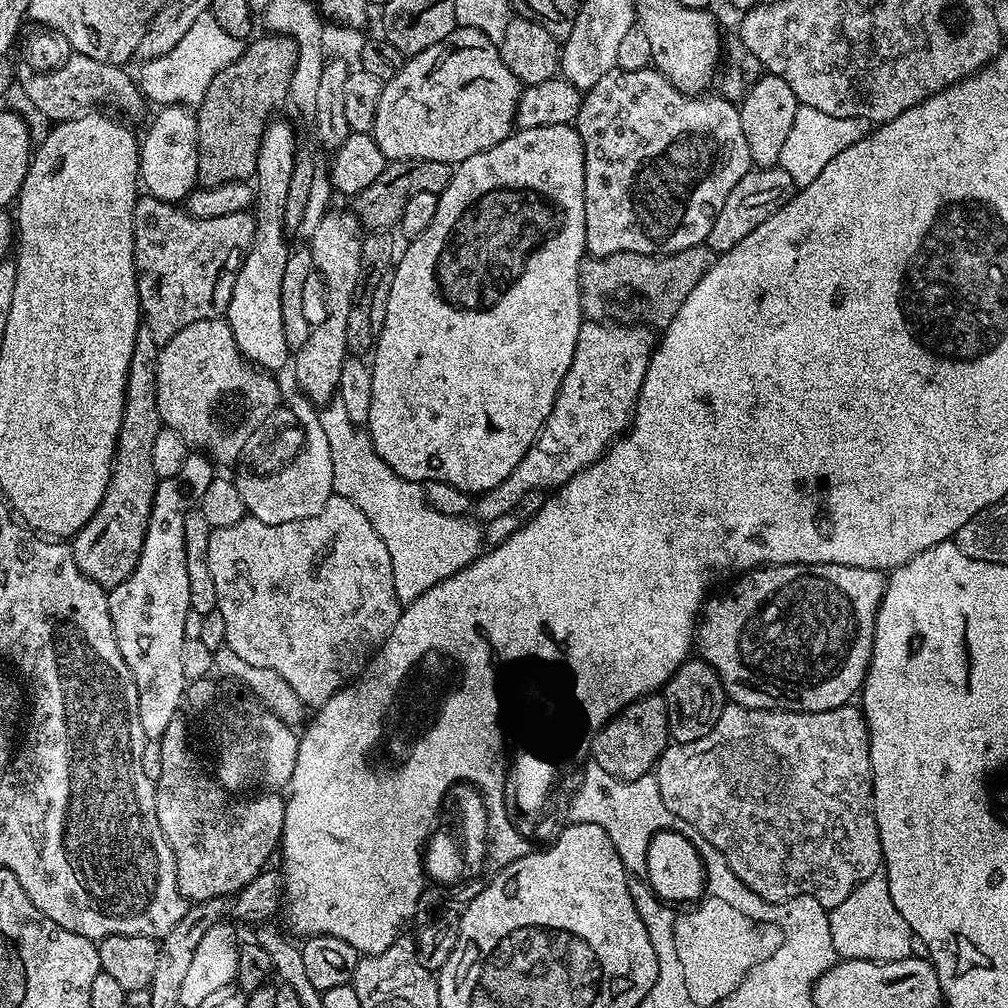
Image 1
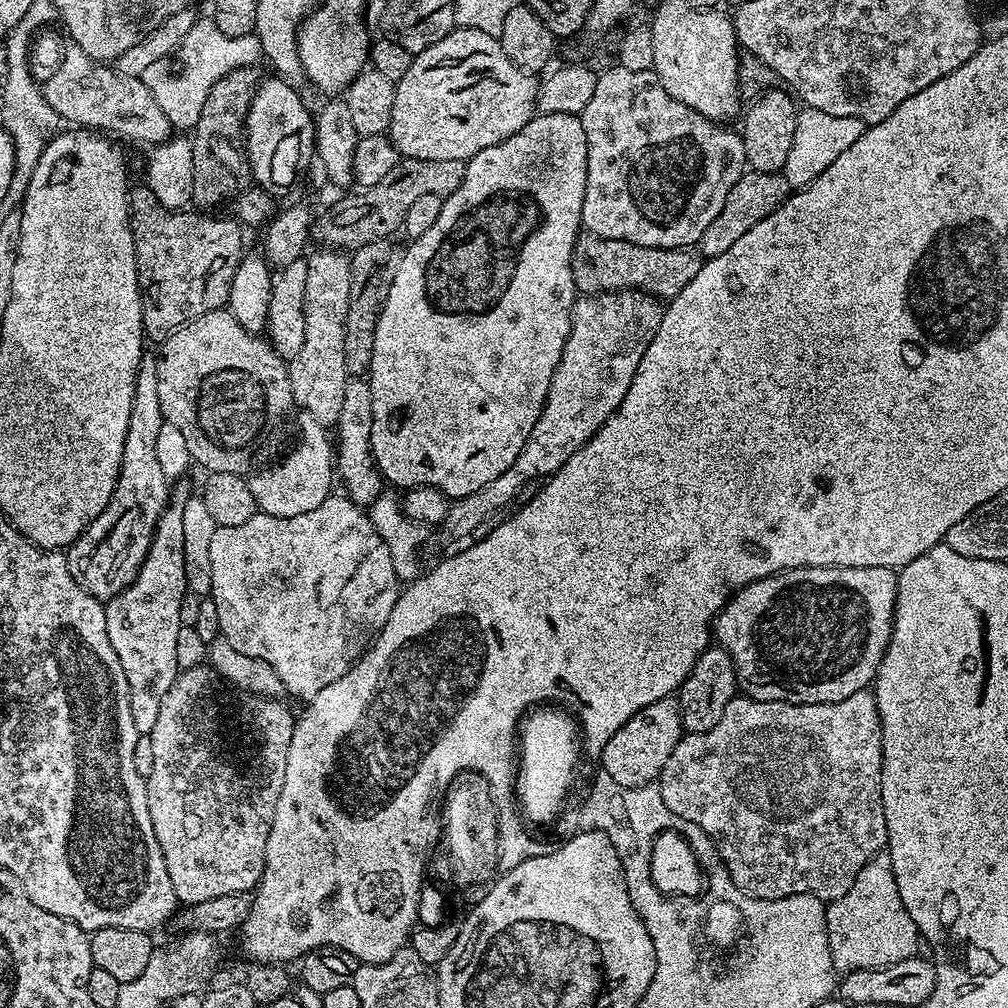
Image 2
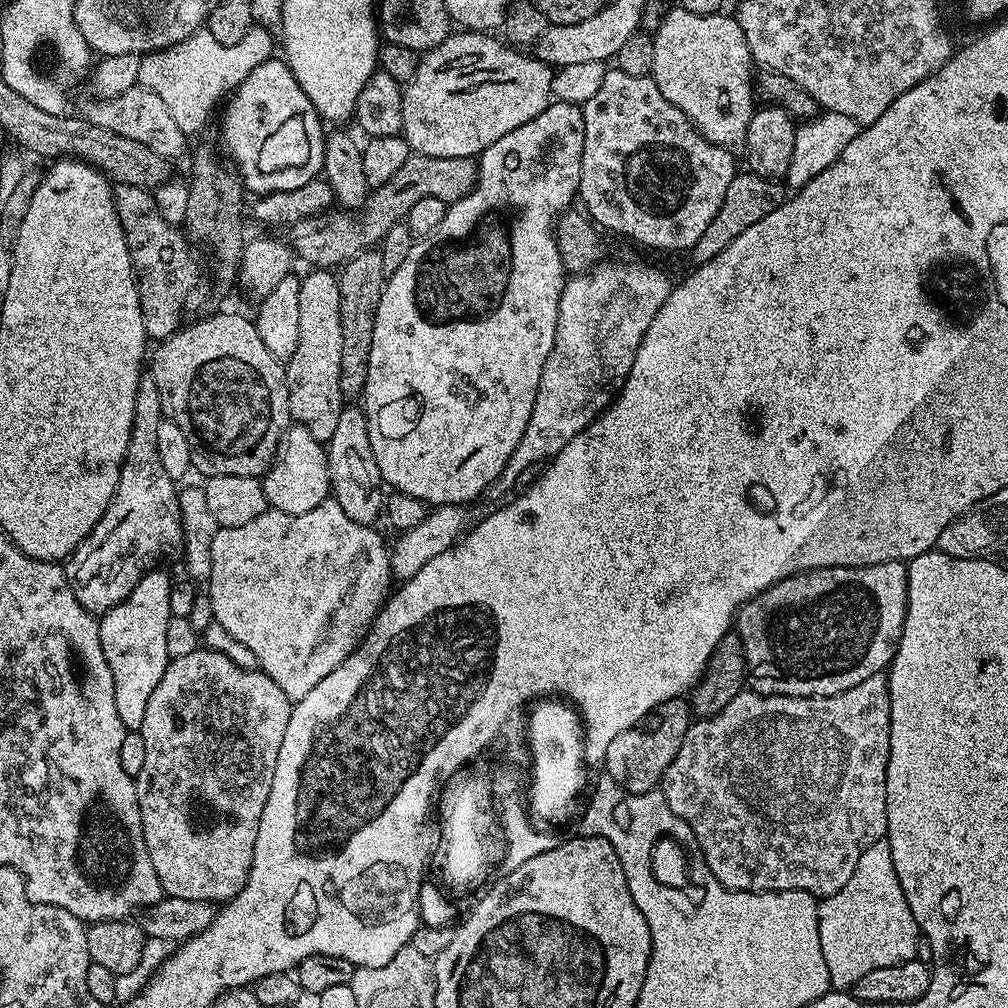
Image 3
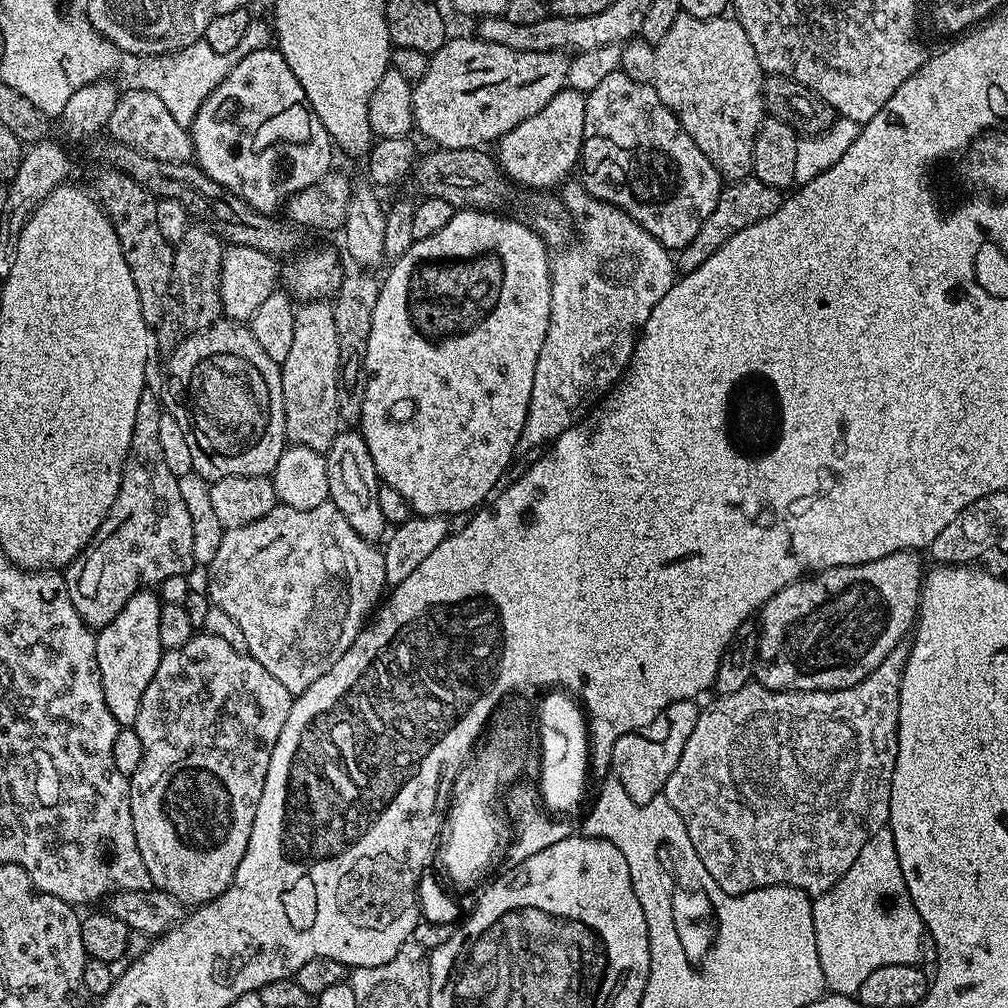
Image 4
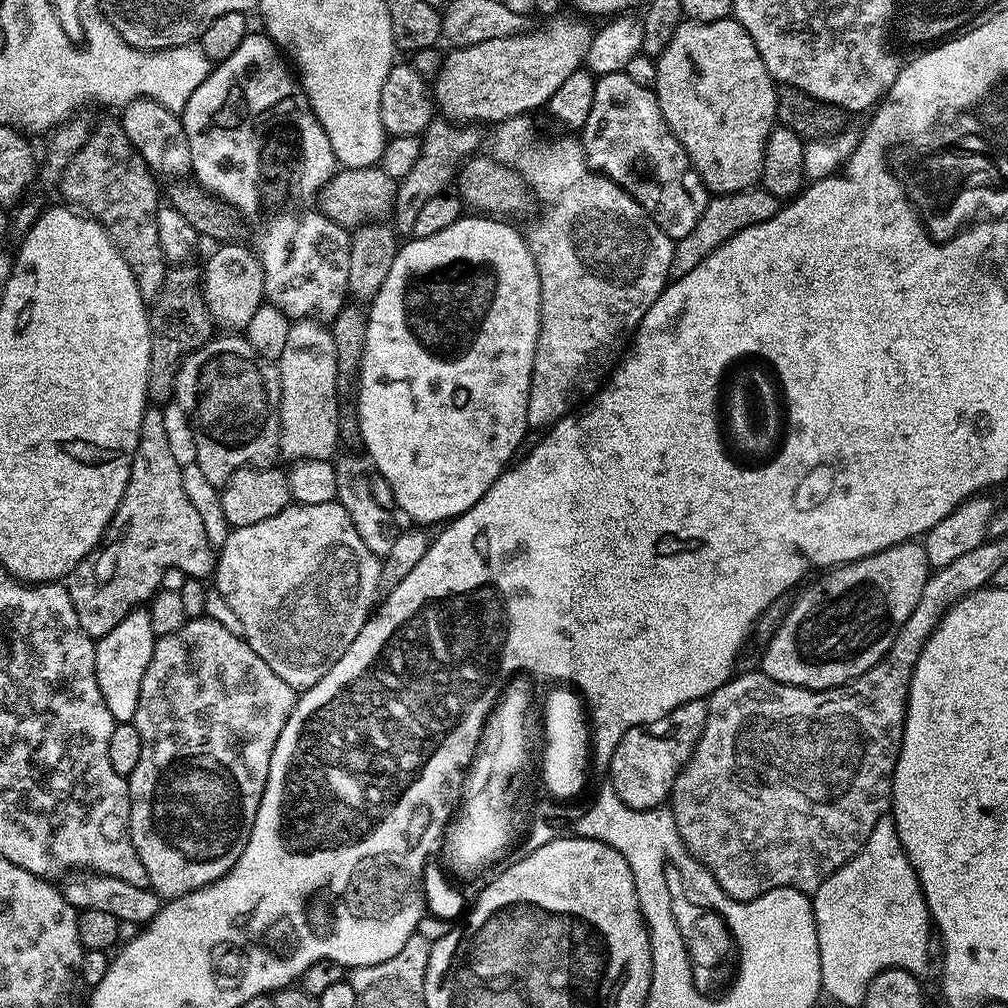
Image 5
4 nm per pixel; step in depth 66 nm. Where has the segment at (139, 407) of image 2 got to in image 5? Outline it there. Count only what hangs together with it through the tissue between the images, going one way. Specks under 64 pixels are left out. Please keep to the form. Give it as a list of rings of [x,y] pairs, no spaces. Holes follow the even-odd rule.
[[[145,407],[140,441],[122,502],[104,531],[103,543],[66,578],[74,614],[78,614],[78,622],[88,636],[99,638],[110,634],[126,614],[147,605],[161,591],[162,574],[166,574],[166,570],[177,568],[188,578],[213,575],[216,556],[202,530],[198,510],[190,506],[190,498],[186,498],[186,490],[182,490],[180,469],[166,443],[163,407]]]

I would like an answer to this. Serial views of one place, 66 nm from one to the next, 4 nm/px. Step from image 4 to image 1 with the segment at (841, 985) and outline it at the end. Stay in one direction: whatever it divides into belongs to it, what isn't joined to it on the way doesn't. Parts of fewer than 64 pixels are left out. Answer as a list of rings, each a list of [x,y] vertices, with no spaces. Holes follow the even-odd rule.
[[[883,871],[874,873],[862,881],[838,906],[828,914],[830,938],[834,938],[834,950],[840,960],[874,961],[885,964],[905,960],[911,955],[912,928],[898,914],[894,898],[890,898],[890,886]]]

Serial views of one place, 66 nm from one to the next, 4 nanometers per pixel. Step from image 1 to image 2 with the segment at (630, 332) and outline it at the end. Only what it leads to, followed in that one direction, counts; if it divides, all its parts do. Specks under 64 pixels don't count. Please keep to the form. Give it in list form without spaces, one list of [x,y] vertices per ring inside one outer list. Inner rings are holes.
[[[639,288],[598,292],[595,296],[584,294],[577,299],[572,307],[570,334],[566,338],[562,358],[554,370],[554,378],[550,378],[550,390],[546,394],[542,414],[538,422],[534,422],[532,436],[522,446],[518,458],[514,458],[510,470],[498,474],[494,482],[486,482],[482,490],[474,490],[474,494],[453,499],[449,503],[442,525],[443,531],[448,531],[452,536],[468,536],[476,531],[479,533],[495,512],[502,511],[508,503],[511,505],[515,501],[524,484],[537,478],[553,476],[564,465],[566,458],[578,451],[603,426],[606,418],[610,418],[620,409],[622,398],[626,398],[626,390],[630,390],[630,382],[634,382],[634,374],[638,370],[638,362],[642,362],[642,354],[646,354],[654,334],[658,334],[664,309],[665,305],[657,297]]]

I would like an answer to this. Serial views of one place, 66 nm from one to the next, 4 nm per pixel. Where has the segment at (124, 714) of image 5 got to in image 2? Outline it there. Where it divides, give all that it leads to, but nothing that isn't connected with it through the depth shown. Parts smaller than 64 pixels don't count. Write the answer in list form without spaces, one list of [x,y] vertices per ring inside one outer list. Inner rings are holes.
[[[175,481],[168,493],[168,505],[160,515],[150,550],[130,586],[113,600],[104,604],[106,634],[110,634],[110,646],[122,662],[122,674],[126,674],[130,694],[130,714],[134,714],[134,726],[141,734],[150,734],[154,722],[158,722],[158,710],[162,698],[170,690],[181,671],[174,654],[174,638],[181,628],[180,610],[186,586],[186,562],[183,553],[183,511],[194,494],[189,481]]]

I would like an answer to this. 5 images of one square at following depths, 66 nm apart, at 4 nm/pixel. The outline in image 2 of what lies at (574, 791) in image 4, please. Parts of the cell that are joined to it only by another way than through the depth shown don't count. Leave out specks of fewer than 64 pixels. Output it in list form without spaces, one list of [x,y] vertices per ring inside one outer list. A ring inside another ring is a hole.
[[[540,706],[521,719],[518,725],[518,771],[514,776],[514,796],[518,808],[520,804],[524,811],[523,819],[529,825],[555,822],[568,796],[572,775],[576,772],[576,748],[578,752],[578,724],[567,711],[556,706]]]

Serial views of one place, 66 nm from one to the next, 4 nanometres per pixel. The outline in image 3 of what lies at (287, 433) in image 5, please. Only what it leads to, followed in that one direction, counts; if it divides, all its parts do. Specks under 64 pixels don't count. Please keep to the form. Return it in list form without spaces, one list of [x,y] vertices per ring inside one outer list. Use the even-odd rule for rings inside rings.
[[[312,270],[301,279],[298,290],[298,347],[294,358],[286,362],[284,377],[288,383],[288,410],[291,419],[306,426],[321,442],[334,434],[338,414],[346,406],[342,394],[342,306],[340,281],[332,270]]]

